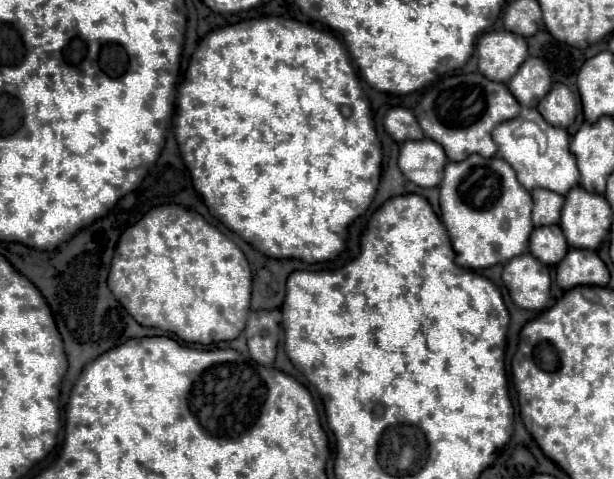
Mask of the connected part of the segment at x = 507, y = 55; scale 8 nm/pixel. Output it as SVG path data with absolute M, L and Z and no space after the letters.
M486 32L477 41L478 69L486 78L506 84L528 56L526 40L510 32Z

